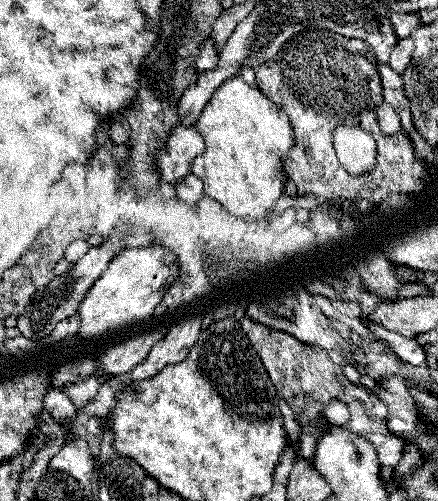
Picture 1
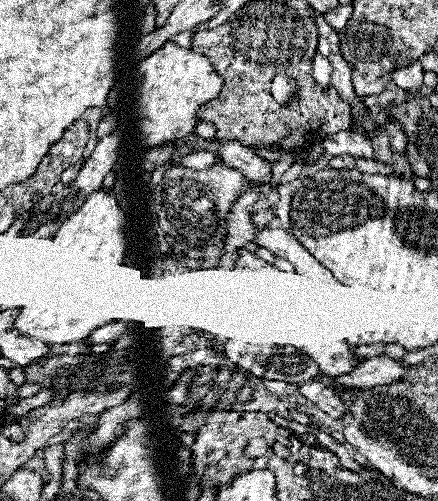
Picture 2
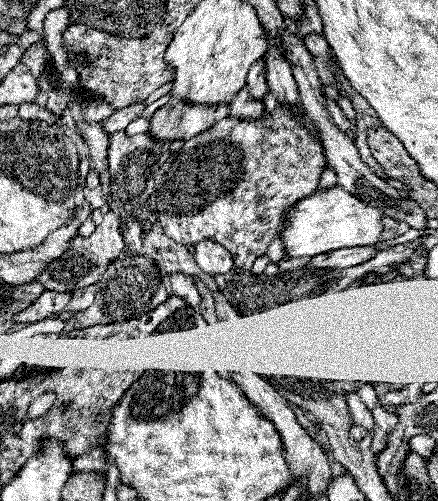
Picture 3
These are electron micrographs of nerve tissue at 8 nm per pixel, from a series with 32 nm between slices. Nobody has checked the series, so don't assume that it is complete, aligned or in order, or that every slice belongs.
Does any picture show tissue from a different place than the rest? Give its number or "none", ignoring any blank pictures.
none

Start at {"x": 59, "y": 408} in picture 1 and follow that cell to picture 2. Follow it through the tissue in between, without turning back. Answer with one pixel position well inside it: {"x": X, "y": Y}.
{"x": 13, "y": 432}

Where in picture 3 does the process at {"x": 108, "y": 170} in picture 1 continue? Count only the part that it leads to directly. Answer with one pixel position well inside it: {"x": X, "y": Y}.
{"x": 340, "y": 122}

